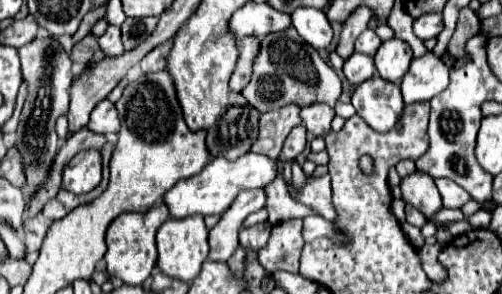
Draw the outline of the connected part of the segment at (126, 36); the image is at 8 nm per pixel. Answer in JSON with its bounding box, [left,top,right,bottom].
[121,16,159,50]

